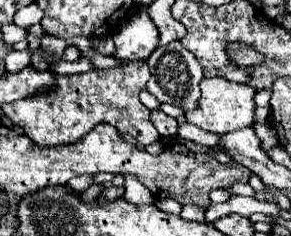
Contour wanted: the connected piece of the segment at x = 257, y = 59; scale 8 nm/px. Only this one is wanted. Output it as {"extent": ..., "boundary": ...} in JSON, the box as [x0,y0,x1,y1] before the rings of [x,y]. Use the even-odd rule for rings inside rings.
{"extent":[228,43,262,67],"boundary":[[[230,43],[230,45],[228,45],[228,57],[234,59],[234,63],[238,63],[238,65],[242,65],[242,67],[262,63],[262,55],[256,53],[252,47],[242,45],[242,43]]]}

